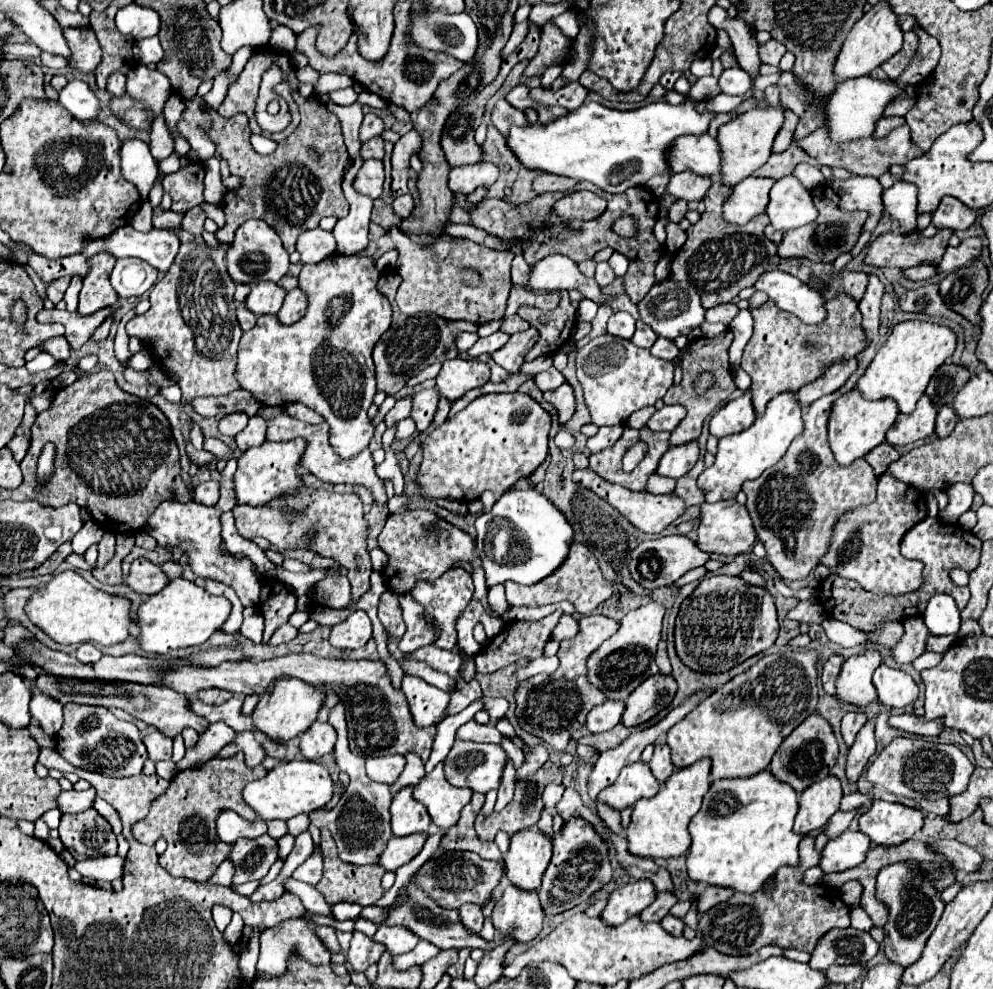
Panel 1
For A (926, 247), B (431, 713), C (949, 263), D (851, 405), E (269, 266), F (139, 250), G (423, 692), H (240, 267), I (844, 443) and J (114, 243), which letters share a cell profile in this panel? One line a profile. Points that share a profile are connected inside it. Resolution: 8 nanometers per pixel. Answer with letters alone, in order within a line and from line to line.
A
B G
C
D I
E H
F J

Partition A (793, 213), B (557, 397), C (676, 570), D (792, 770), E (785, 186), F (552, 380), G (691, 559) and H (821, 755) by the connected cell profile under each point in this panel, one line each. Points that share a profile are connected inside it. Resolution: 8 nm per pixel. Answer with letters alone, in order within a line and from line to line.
A E
B
C G
D H
F

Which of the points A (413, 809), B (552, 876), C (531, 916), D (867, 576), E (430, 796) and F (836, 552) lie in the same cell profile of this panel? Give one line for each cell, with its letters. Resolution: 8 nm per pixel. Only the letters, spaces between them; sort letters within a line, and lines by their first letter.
A
B
C
D F
E

